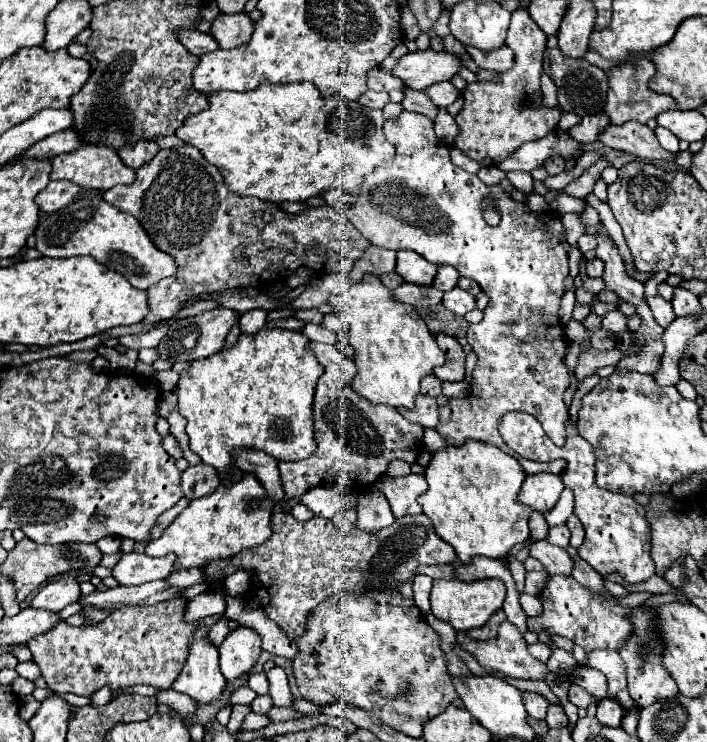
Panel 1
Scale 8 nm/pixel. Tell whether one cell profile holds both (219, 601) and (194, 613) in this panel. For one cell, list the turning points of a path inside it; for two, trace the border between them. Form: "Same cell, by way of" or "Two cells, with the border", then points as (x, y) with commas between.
Same cell, by way of (206, 612)

